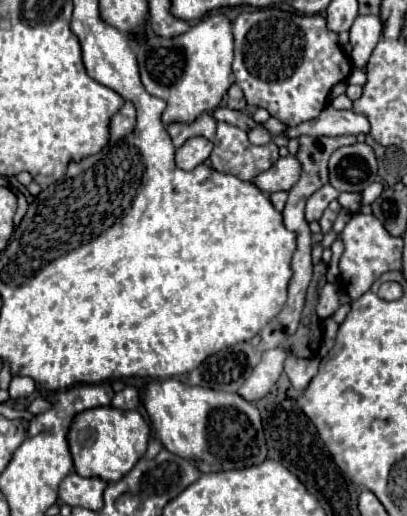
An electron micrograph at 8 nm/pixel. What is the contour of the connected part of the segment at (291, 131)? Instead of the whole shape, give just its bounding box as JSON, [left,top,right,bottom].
[266,106,370,138]

